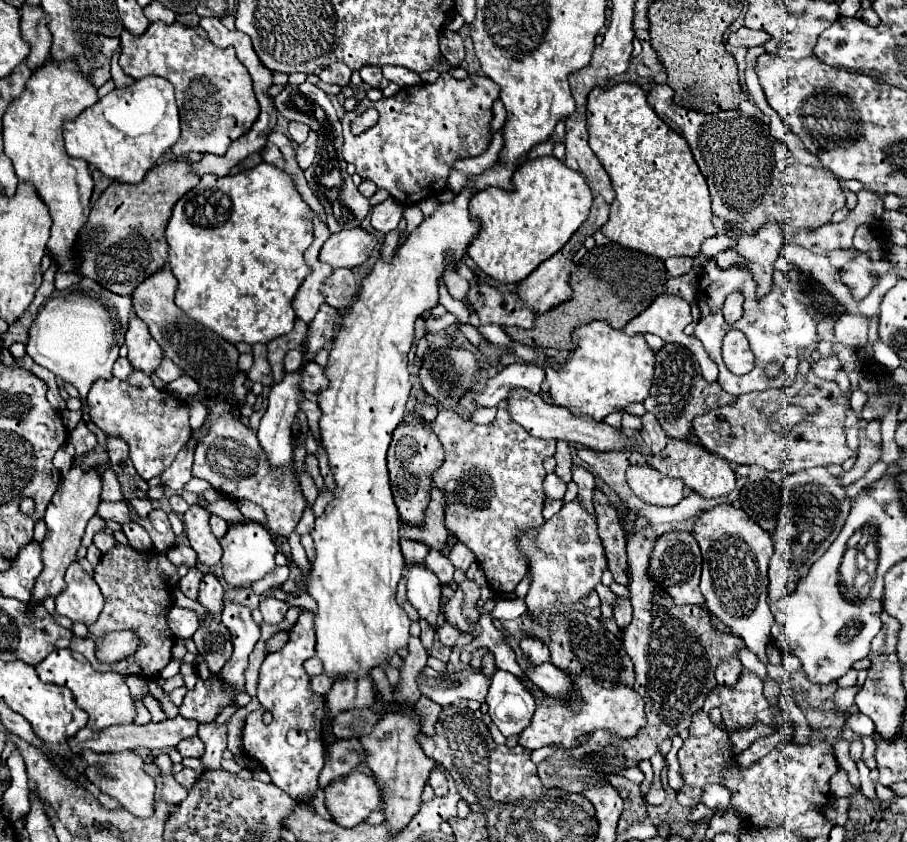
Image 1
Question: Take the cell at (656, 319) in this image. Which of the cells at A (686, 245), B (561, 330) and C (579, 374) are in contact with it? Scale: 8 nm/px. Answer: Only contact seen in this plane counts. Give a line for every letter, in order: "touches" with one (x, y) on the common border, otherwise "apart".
A: apart
B: touches (644, 308)
C: touches (631, 335)

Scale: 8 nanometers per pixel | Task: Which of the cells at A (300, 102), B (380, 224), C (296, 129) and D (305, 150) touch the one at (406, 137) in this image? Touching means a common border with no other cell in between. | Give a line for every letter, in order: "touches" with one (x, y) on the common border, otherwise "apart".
A: touches (343, 142)
B: touches (397, 200)
C: apart
D: apart

